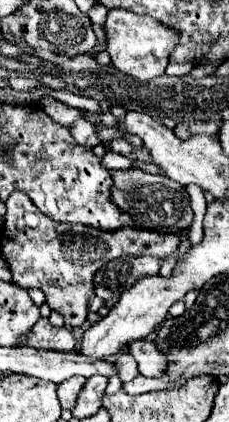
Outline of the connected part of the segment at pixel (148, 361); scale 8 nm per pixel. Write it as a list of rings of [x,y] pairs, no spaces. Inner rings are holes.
[[[138,340],[128,346],[128,352],[138,364],[138,372],[150,378],[158,378],[166,370],[166,358],[164,354],[150,342],[150,340]]]

